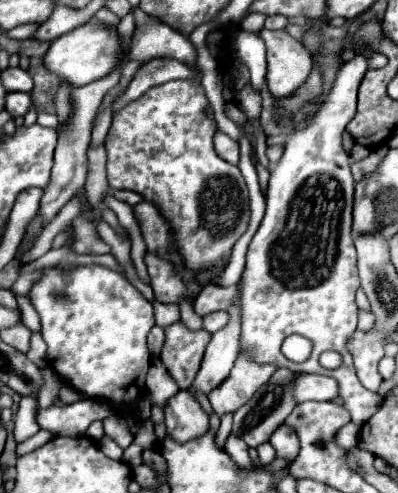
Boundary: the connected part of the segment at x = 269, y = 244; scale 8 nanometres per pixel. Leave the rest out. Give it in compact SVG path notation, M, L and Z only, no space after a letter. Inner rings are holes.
M362 53L344 63L318 113L304 129L296 129L290 135L284 157L270 171L266 215L248 247L246 267L240 277L240 353L246 353L258 365L278 365L336 379L338 397L356 425L366 423L382 403L376 393L362 387L352 357L346 351L346 341L356 331L358 307L354 303L354 293L360 287L360 281L352 241L352 159L342 147L342 133L356 113L358 85L366 69L366 57ZM258 321L262 321L260 349L256 347ZM292 333L304 335L314 343L312 355L306 363L290 363L280 351L284 337ZM324 351L336 351L342 355L342 363L334 371L320 367L318 357Z

